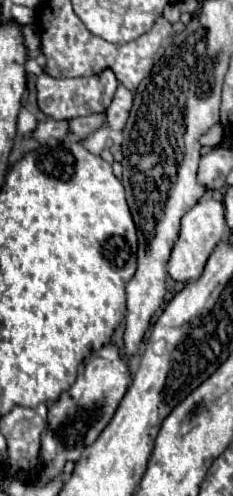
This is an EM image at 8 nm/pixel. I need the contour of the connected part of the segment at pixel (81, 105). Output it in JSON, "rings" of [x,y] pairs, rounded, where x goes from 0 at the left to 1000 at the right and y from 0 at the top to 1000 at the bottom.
{"rings":[[[472,139],[395,155],[326,155],[326,159],[232,159],[180,147],[163,155],[155,175],[163,175],[163,216],[189,232],[223,240],[318,240],[395,228],[446,228],[489,196],[506,163]]]}

